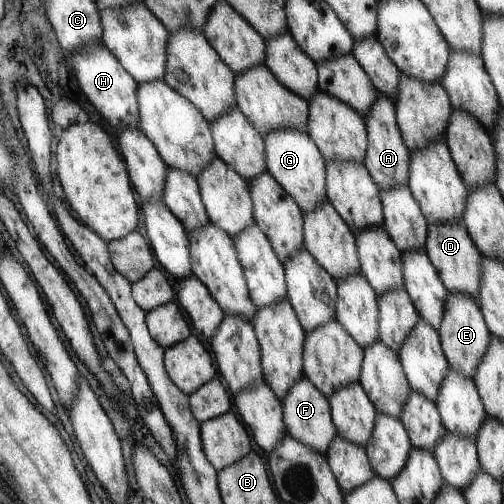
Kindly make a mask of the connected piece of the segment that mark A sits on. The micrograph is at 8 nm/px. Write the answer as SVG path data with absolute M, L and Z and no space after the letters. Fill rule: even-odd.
M377 92L375 106L368 111L364 120L366 120L367 135L370 137L370 145L367 148L366 158L363 160L364 166L380 189L406 186L410 180L412 150L408 148L400 132L395 102L384 93Z

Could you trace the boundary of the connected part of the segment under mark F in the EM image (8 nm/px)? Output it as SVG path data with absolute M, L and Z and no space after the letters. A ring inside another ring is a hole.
M306 376L296 381L292 385L291 391L288 391L282 400L283 419L284 424L287 425L287 434L326 456L332 440L338 435L338 429L331 418L330 400Z

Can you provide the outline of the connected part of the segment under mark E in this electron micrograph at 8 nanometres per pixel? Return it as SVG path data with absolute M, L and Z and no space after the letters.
M449 292L443 322L438 331L450 368L473 380L483 356L487 354L488 347L491 346L492 335L478 302L469 296Z

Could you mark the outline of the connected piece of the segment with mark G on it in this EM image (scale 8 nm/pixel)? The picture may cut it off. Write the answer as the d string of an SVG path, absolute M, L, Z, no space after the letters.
M278 129L263 137L266 145L267 170L294 198L304 213L315 211L327 198L327 160L308 133Z

